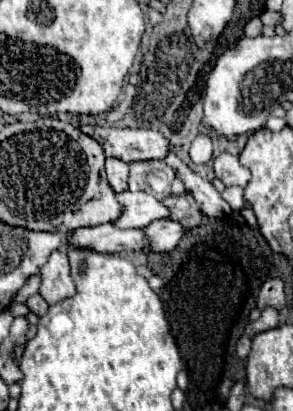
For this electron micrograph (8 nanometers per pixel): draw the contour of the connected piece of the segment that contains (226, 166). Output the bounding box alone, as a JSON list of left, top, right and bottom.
[214,152,250,188]

